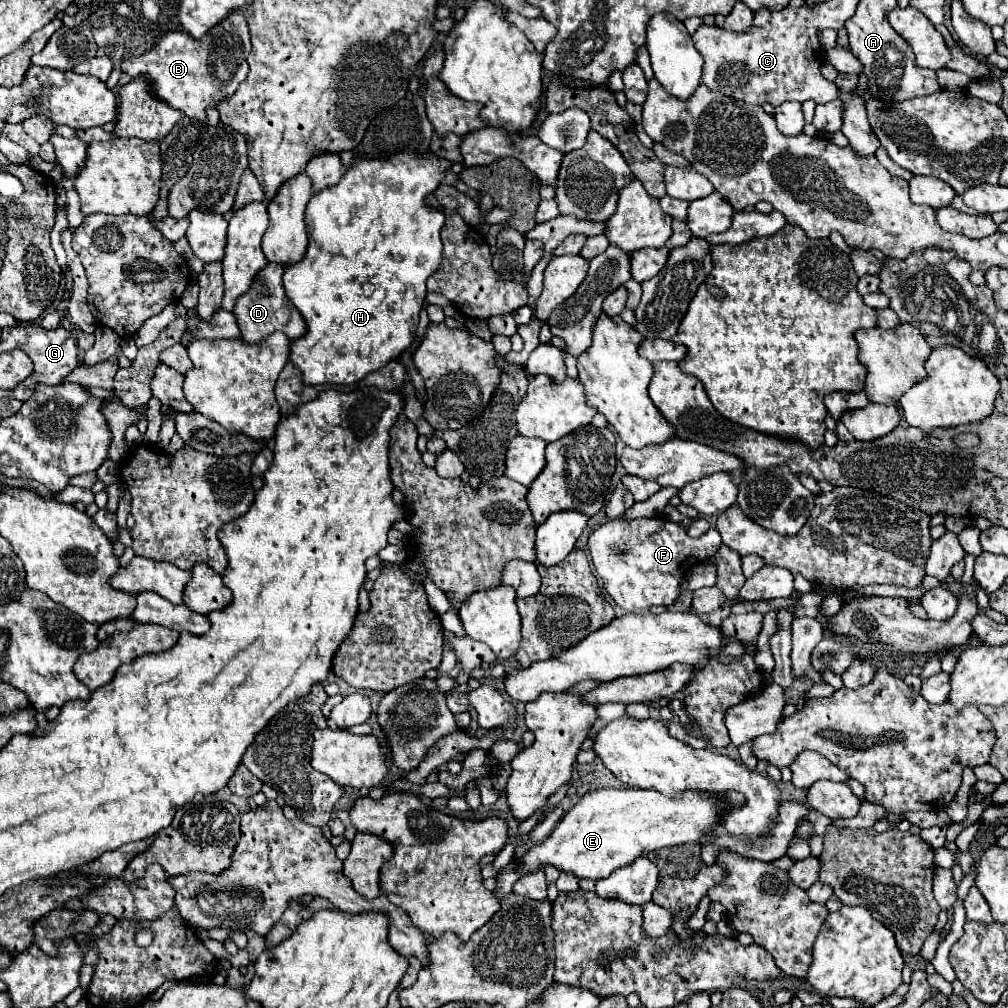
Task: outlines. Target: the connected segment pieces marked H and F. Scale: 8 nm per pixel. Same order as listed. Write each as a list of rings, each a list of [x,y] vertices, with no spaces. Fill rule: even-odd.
[[[406,151],[406,153],[396,153],[394,157],[388,157],[388,159],[360,159],[360,161],[356,161],[354,165],[350,165],[346,169],[342,179],[338,181],[338,185],[334,185],[332,189],[324,189],[322,193],[316,193],[310,199],[310,203],[306,207],[306,217],[304,217],[306,233],[308,233],[308,251],[306,251],[306,255],[304,255],[304,259],[300,263],[294,263],[284,271],[286,295],[298,307],[298,311],[302,313],[302,317],[304,317],[304,321],[308,325],[306,335],[292,341],[292,345],[290,345],[290,361],[294,361],[296,367],[302,371],[306,385],[360,381],[368,373],[378,371],[380,367],[384,367],[386,363],[396,359],[412,343],[414,329],[416,329],[416,323],[418,323],[418,313],[420,313],[420,309],[424,305],[424,299],[426,299],[426,279],[434,271],[438,271],[438,265],[442,263],[440,231],[444,227],[446,217],[444,217],[444,211],[440,207],[430,207],[426,203],[426,197],[438,189],[440,179],[444,177],[444,173],[450,167],[452,167],[452,163],[448,159],[442,159],[432,151],[426,151],[426,153]]]
[[[654,517],[654,519],[612,519],[608,523],[604,523],[602,527],[598,527],[588,541],[590,547],[590,555],[592,555],[592,563],[596,567],[596,573],[602,577],[604,587],[608,591],[608,595],[624,609],[624,611],[648,611],[654,605],[672,605],[678,599],[678,587],[680,587],[680,579],[686,573],[688,563],[692,561],[702,561],[706,557],[712,557],[718,547],[720,547],[720,533],[712,527],[708,529],[702,537],[692,539],[686,535],[686,531],[672,521],[666,521],[664,517]]]

